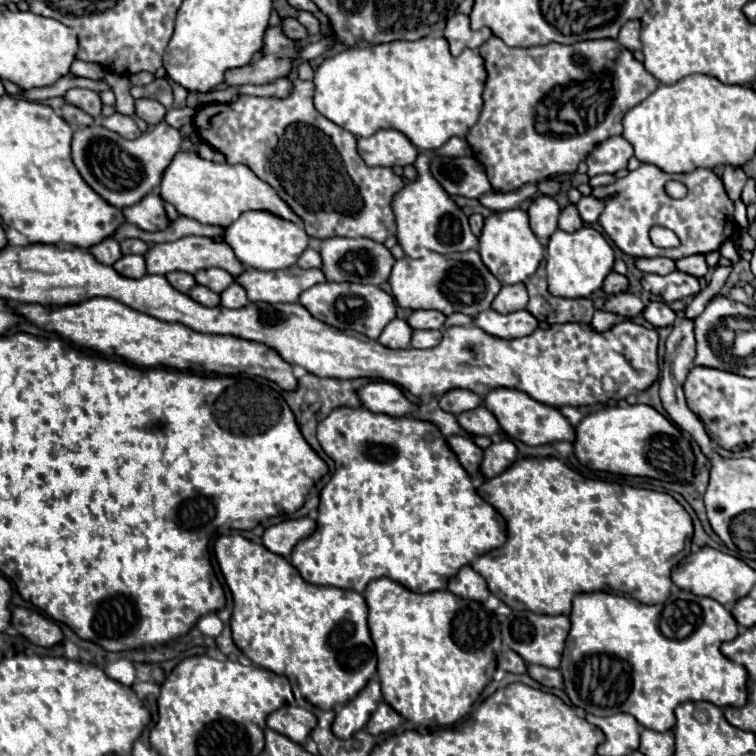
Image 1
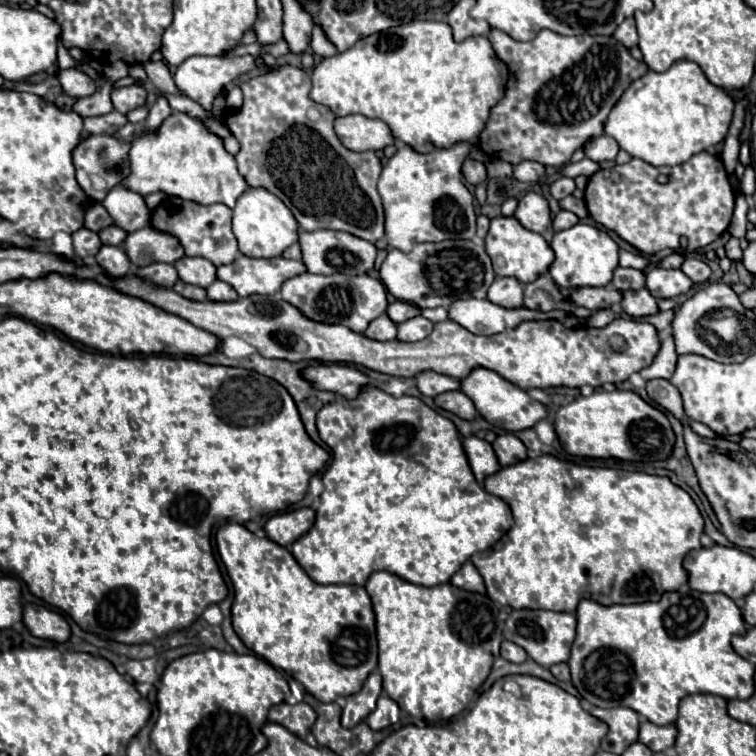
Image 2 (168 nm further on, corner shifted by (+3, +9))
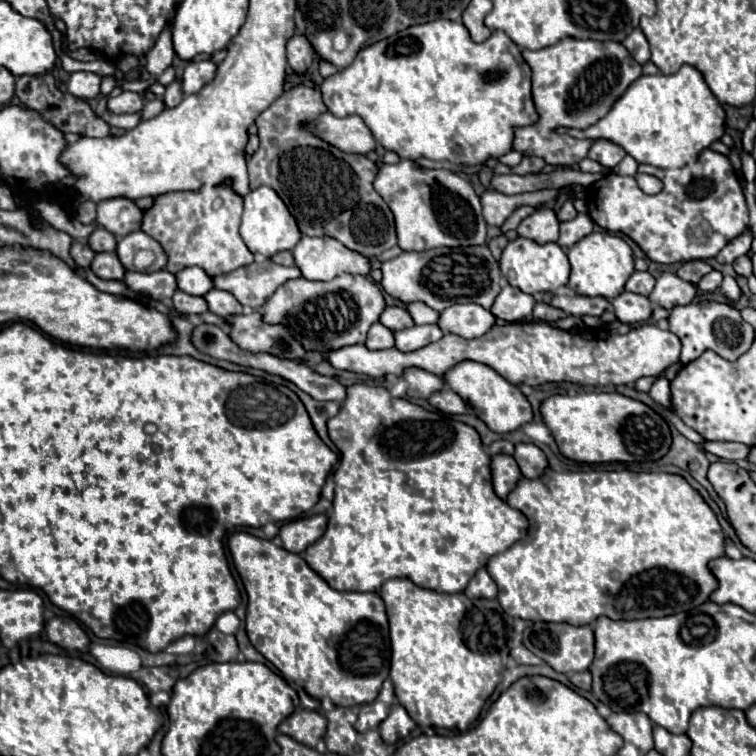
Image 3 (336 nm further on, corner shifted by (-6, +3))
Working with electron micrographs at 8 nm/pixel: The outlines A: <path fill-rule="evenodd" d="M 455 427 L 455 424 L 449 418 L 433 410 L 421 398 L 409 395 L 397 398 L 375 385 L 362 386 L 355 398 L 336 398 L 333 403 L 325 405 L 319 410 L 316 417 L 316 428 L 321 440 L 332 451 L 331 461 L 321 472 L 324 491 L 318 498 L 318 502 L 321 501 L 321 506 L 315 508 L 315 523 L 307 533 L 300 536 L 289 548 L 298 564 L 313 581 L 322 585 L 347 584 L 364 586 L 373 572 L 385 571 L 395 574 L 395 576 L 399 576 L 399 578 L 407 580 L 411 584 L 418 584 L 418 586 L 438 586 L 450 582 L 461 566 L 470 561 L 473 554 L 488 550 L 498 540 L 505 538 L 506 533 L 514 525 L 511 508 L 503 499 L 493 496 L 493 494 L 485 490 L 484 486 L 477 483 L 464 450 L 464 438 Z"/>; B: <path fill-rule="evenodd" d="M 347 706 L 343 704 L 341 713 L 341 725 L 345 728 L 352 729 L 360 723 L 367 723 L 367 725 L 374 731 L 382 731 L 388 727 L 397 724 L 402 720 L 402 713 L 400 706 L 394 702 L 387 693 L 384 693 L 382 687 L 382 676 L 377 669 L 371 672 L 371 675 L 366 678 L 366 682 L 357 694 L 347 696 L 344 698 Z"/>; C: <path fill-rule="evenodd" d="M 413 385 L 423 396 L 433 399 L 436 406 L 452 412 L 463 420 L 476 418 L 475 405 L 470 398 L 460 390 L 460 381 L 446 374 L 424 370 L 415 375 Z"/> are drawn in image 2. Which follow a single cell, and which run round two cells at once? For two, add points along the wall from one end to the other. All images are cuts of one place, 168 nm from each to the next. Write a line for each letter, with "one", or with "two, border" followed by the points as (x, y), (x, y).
A: one
B: two, border (383, 693), (376, 699), (375, 707), (368, 714), (365, 721)
C: two, border (459, 389), (443, 391), (432, 398)

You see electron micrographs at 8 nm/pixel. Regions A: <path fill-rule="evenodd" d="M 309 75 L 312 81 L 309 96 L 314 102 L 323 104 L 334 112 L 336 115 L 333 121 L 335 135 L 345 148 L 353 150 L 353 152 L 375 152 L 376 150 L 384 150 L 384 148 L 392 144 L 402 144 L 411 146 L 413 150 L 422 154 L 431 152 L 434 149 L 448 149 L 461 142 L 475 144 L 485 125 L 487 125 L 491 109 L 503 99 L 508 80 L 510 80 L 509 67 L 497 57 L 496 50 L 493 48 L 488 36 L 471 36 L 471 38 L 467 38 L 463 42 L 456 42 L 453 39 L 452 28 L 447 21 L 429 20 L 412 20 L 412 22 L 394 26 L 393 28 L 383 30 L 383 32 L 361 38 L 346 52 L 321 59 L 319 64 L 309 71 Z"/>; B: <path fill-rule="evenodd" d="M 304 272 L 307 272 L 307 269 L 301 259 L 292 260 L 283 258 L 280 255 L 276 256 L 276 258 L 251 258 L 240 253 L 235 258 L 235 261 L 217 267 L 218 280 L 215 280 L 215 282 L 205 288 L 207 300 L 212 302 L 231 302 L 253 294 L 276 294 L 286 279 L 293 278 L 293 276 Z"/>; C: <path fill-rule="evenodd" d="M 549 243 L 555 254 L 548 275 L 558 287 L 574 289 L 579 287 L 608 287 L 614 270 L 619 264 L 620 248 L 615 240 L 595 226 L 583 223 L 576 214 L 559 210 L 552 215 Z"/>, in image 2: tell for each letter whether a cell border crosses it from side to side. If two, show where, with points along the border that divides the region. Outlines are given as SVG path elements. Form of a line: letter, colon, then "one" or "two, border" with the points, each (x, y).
A: two, border (336, 116), (362, 113), (367, 117), (380, 119), (388, 127), (390, 134), (397, 143)
B: two, border (218, 280), (225, 281), (240, 297)
C: two, border (579, 220), (570, 227), (551, 234)

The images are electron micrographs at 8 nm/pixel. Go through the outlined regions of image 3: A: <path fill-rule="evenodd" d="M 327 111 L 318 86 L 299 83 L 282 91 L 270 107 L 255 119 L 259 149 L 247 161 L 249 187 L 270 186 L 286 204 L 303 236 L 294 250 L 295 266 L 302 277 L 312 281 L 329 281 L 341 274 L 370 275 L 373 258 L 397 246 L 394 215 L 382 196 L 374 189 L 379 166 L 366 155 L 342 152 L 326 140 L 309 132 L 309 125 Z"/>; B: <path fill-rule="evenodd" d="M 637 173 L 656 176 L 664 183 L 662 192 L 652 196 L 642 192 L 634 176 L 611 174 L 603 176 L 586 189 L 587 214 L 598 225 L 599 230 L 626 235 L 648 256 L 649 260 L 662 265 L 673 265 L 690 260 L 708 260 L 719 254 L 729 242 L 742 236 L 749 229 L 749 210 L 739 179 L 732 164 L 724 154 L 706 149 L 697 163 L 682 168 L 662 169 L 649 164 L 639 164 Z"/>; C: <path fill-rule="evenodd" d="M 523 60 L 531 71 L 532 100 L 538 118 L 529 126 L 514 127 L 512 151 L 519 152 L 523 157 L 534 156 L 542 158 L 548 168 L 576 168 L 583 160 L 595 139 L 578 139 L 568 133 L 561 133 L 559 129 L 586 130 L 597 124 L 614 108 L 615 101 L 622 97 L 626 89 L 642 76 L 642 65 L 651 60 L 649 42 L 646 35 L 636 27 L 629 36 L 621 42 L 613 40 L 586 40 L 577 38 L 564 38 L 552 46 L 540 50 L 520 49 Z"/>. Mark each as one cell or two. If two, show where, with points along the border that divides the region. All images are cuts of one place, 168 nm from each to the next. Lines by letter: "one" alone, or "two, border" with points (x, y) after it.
A: two, border (303, 235), (329, 235), (341, 241), (351, 250), (359, 251), (372, 258)
B: one
C: two, border (620, 43), (630, 54), (641, 65)

